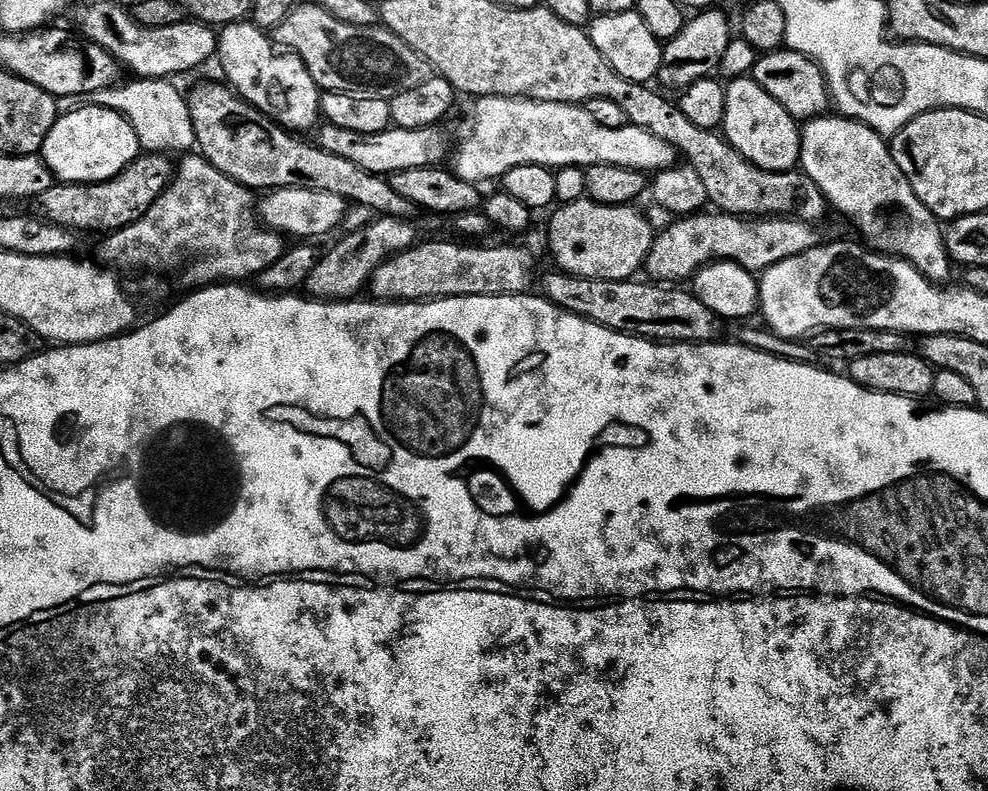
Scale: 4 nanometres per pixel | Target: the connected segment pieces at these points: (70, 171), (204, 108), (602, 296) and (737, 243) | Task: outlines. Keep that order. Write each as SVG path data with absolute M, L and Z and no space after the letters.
M90 106L57 115L39 155L62 184L101 184L126 170L142 154L134 126L120 112Z
M204 84L194 89L192 96L190 92L188 109L194 122L199 155L207 158L234 182L253 190L318 190L334 194L349 205L369 208L372 214L397 216L403 220L417 215L414 202L406 202L406 198L399 197L385 177L370 174L362 170L362 166L354 166L354 162L338 158L338 154L330 154L315 143L307 144L304 138L265 118L252 105L240 99L231 87L220 84Z
M552 270L544 280L543 295L554 306L575 316L592 320L615 332L624 332L627 336L640 336L643 340L657 342L679 342L681 344L711 344L722 327L721 321L691 291L675 292L675 287L661 286L656 282L636 284L631 280L587 280L581 276L572 276L569 272Z
M705 214L685 215L677 219L677 224L672 224L664 233L657 235L652 241L652 249L646 261L646 272L656 282L676 282L672 280L684 280L696 275L706 264L718 260L731 260L732 263L742 266L753 274L763 273L764 269L782 262L786 258L794 258L806 250L816 247L818 237L811 223L795 218L745 218L743 216L730 216L727 214L712 214L716 216L704 216Z

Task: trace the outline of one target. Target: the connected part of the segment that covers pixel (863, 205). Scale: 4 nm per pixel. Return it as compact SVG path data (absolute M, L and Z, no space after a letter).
M843 114L832 115L811 117L800 129L799 167L804 175L810 177L818 190L822 190L833 209L837 208L854 227L860 228L861 234L865 236L863 239L875 251L883 252L885 256L895 256L898 260L910 261L930 281L947 281L944 279L954 271L954 265L944 245L944 228L936 215L922 206L920 199L913 194L907 178L902 170L898 170L898 162L894 162L889 141L858 120Z

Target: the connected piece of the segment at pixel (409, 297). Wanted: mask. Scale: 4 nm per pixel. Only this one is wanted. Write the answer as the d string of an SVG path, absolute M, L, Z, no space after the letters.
M436 240L433 244L420 242L415 248L407 248L405 252L390 257L374 270L370 281L371 295L385 302L427 302L463 296L519 296L531 289L528 287L532 284L536 264L526 249L511 248L508 244L500 244L497 248L471 248L468 245L471 243L460 243L464 244L447 244L444 240Z

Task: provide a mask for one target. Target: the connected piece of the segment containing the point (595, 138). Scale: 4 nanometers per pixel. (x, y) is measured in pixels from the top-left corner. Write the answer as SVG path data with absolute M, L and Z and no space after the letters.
M481 96L473 104L476 105L472 108L472 116L466 117L460 128L454 172L474 185L495 176L503 178L510 170L531 164L553 170L609 164L656 174L661 169L673 167L678 160L676 149L662 142L662 138L654 138L654 134L631 126L618 130L598 126L584 106L522 100L514 96Z

